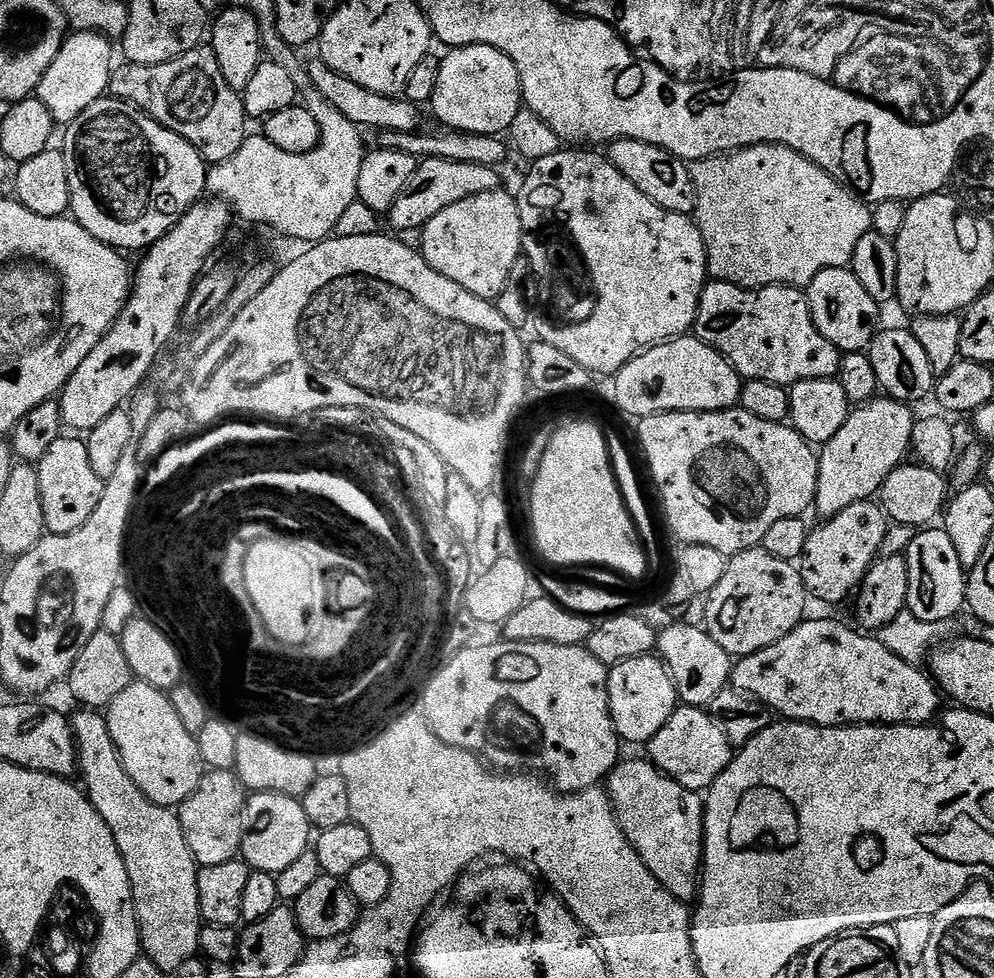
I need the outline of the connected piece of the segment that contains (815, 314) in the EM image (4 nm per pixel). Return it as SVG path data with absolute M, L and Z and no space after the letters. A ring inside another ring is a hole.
M851 267L822 270L822 274L808 284L806 295L814 326L841 353L867 350L877 332L881 331L881 305L876 304L870 294L866 294L866 289L862 282L858 282Z

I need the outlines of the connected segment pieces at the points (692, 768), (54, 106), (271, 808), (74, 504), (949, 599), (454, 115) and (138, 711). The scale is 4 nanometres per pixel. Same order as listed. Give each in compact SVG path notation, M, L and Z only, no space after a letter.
M687 706L677 707L675 714L666 722L666 726L662 726L662 730L658 730L658 734L654 734L654 738L648 741L646 751L647 759L656 765L659 772L665 772L667 776L674 778L674 782L686 786L691 792L698 793L711 788L713 782L727 770L734 755L732 743L728 741L726 734L722 734L722 730L718 730L714 718L710 718L703 708Z
M73 31L65 39L62 50L58 50L58 58L50 62L50 70L42 74L42 82L35 90L35 95L45 104L57 125L73 124L95 100L108 92L114 71L112 44L113 41L101 32Z
M254 792L248 796L248 805L244 811L244 841L240 847L240 856L254 872L273 874L286 870L304 852L309 851L314 840L312 823L306 818L303 803L295 796L277 792Z
M68 434L61 435L38 461L38 482L42 485L44 526L53 536L70 534L82 527L90 514L98 510L98 502L102 502L106 483L90 467L87 443L83 439L71 440Z
M929 526L920 530L910 542L906 555L910 574L907 611L922 618L922 622L938 625L965 611L968 595L966 569L958 558L958 550L954 550L954 542L950 542L950 534L946 534L943 527Z
M471 44L451 49L440 61L438 72L438 90L434 90L434 98L430 111L441 120L443 127L458 132L473 132L476 136L500 136L512 127L514 118L522 111L522 93L520 91L520 75L514 62L502 50L489 44Z
M133 682L108 705L106 719L110 738L114 738L120 755L120 765L150 802L175 809L198 790L198 782L206 771L200 741L182 726L167 691Z

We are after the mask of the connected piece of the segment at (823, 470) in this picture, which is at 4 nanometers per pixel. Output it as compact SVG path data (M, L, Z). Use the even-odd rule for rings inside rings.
M873 398L853 407L846 426L819 449L818 486L814 512L820 518L842 514L846 506L871 500L890 478L894 469L905 463L912 446L912 431L916 425L913 409L900 400Z

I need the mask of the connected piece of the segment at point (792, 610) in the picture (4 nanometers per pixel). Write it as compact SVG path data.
M757 546L729 559L722 582L707 593L703 627L729 656L749 656L786 638L786 634L805 619L807 604L810 604L810 597L804 589L799 567L782 558L774 558L774 554Z

